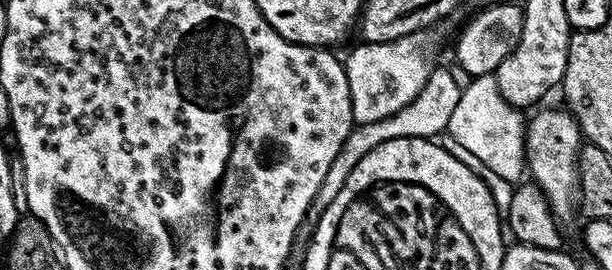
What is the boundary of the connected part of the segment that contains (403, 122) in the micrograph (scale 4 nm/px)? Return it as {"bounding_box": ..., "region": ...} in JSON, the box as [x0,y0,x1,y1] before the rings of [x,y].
{"bounding_box":[303,67,463,228],"region":[[[433,67],[431,74],[427,78],[426,86],[422,88],[414,102],[410,106],[404,106],[398,114],[391,115],[390,118],[380,119],[378,122],[355,125],[346,142],[343,143],[342,150],[337,158],[331,163],[330,168],[323,178],[322,186],[318,188],[318,193],[311,200],[310,206],[304,215],[303,225],[308,228],[316,226],[321,220],[322,214],[338,198],[338,193],[349,179],[351,170],[370,152],[381,145],[383,141],[390,141],[398,137],[422,137],[431,139],[438,136],[447,129],[453,111],[460,100],[463,87],[458,84],[455,76],[446,68]]]}

